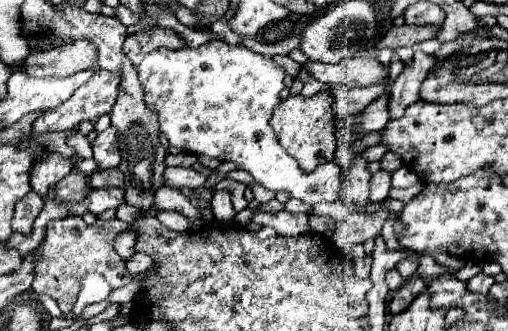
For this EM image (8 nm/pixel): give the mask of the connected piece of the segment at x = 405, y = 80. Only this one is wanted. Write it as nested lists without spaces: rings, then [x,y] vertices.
[[[415,51],[413,65],[405,67],[403,73],[399,75],[399,79],[391,87],[391,103],[389,103],[391,105],[389,107],[391,119],[401,117],[405,113],[405,109],[419,99],[417,87],[421,85],[421,79],[425,79],[429,67],[433,67],[433,61],[435,61],[433,55],[427,55],[423,51]]]

